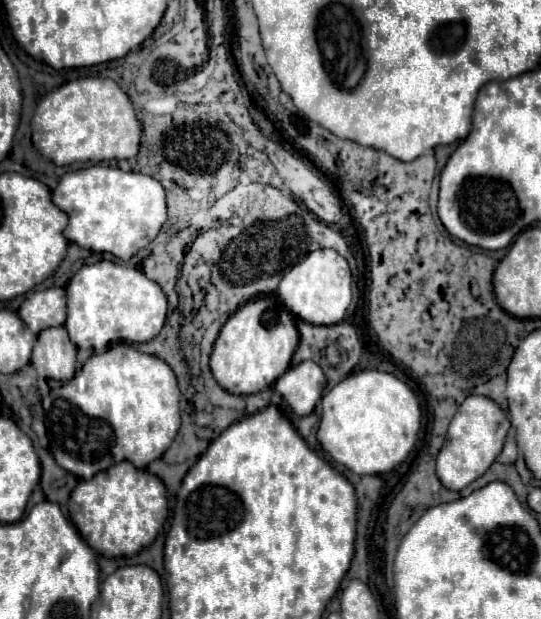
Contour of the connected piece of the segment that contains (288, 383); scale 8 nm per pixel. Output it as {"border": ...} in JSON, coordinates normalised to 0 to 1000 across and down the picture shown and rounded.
{"border":[[[564,582],[549,591],[538,591],[512,617],[508,630],[530,646],[545,669],[575,669],[586,646],[597,637],[604,614],[586,585]]]}

